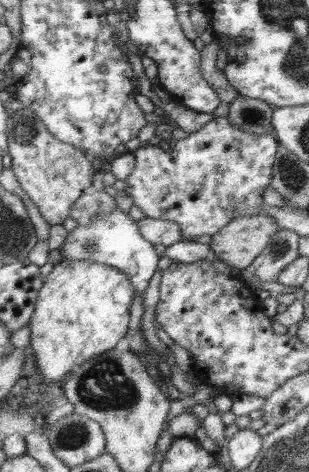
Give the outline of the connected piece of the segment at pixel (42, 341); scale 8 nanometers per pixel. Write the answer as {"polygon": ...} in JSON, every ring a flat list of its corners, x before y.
{"polygon":[[63,259,54,266,50,274,43,278,35,310,29,322,32,331,30,347,34,350,37,371,44,377,44,383,53,389,59,386,62,378,68,377,74,366,114,349,118,341,126,336,130,321,130,307,136,291,126,273,92,261]]}

